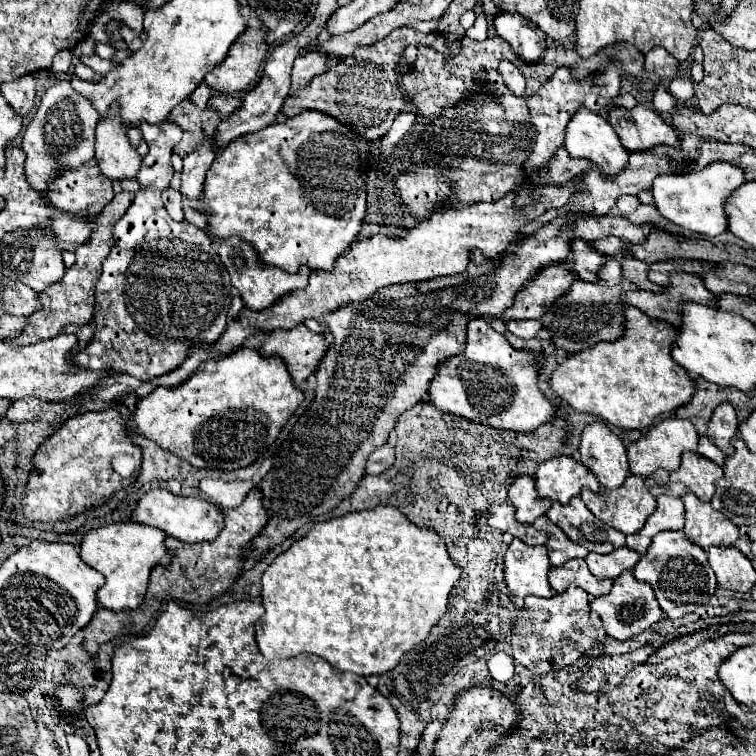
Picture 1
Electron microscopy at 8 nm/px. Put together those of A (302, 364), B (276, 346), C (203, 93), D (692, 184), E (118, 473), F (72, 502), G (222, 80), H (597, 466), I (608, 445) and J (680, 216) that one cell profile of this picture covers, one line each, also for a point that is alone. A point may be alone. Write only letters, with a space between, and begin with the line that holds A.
A B
C
D J
E F
G
H I

